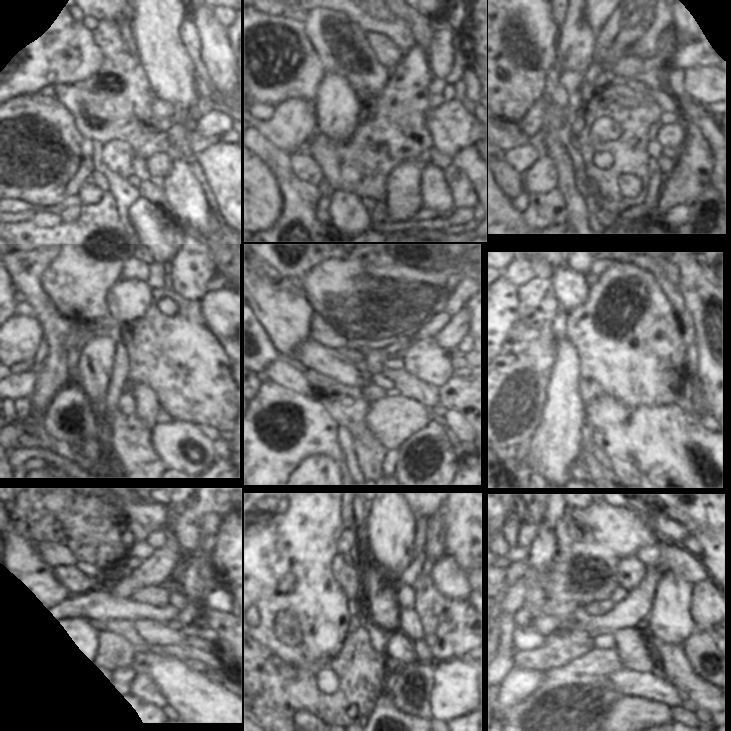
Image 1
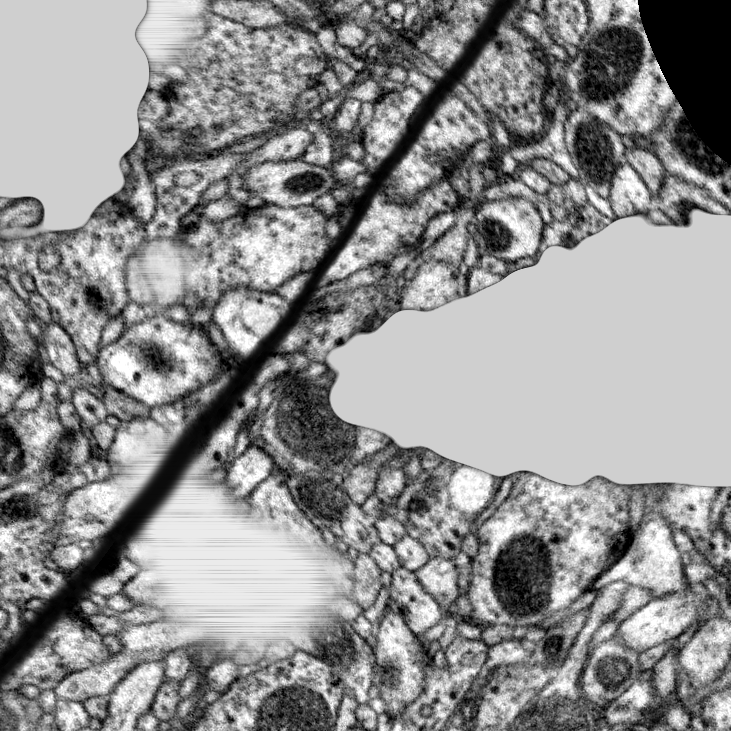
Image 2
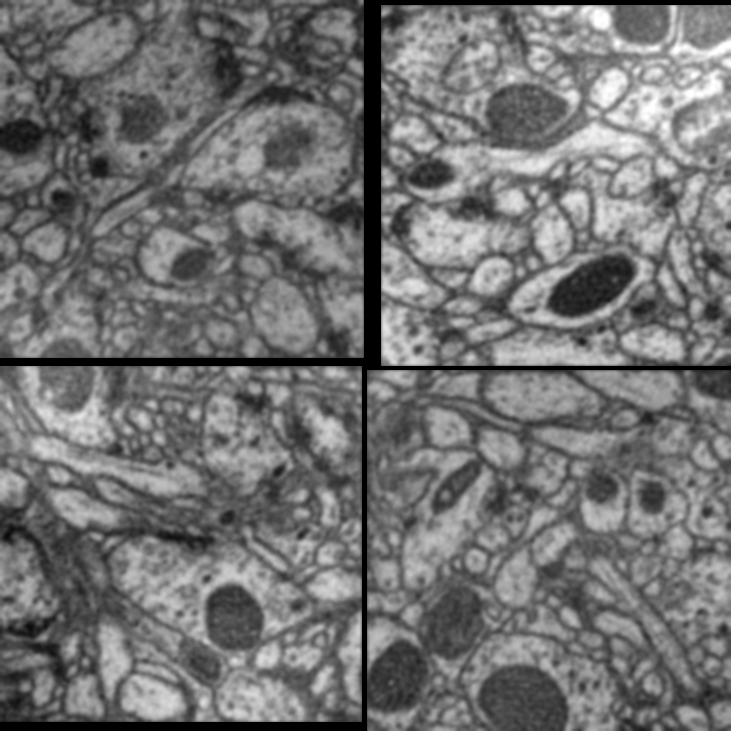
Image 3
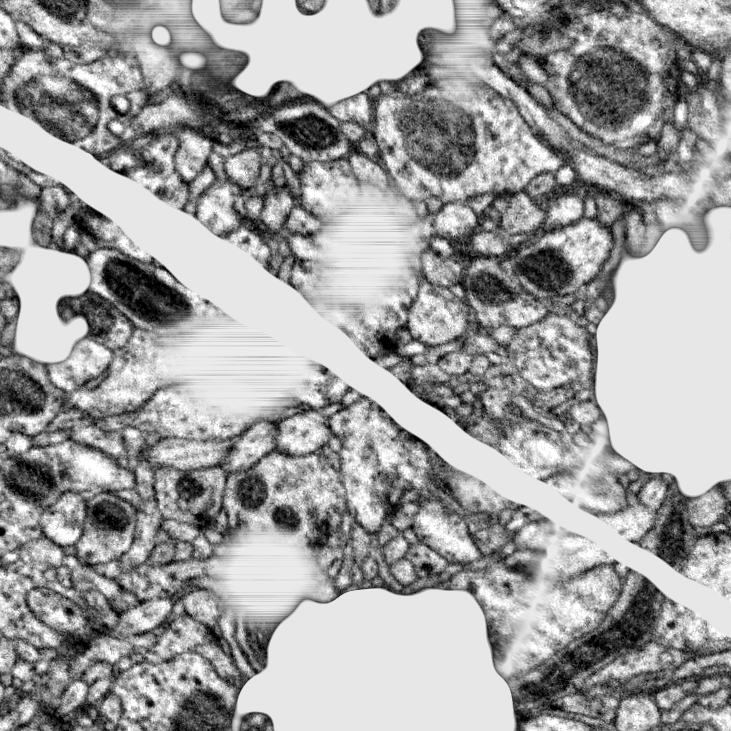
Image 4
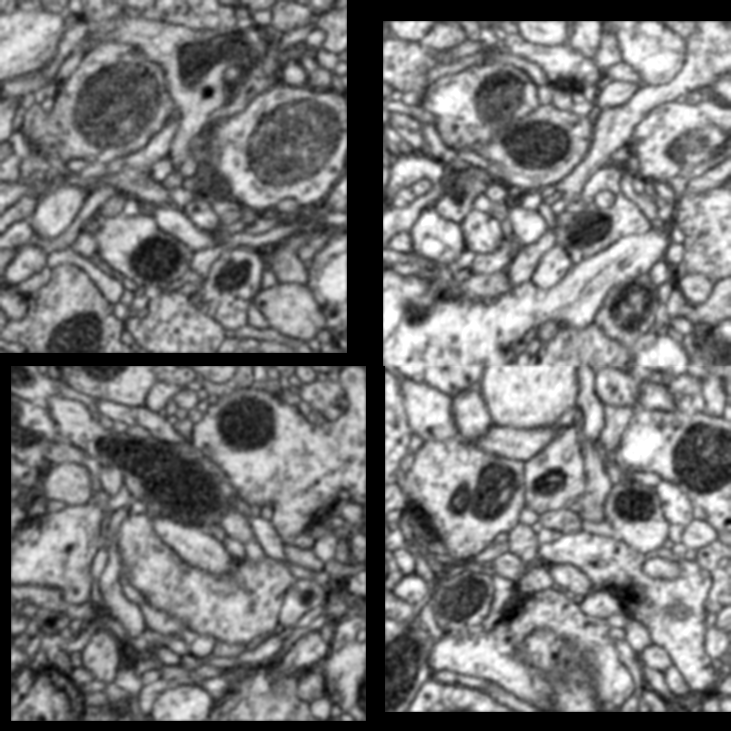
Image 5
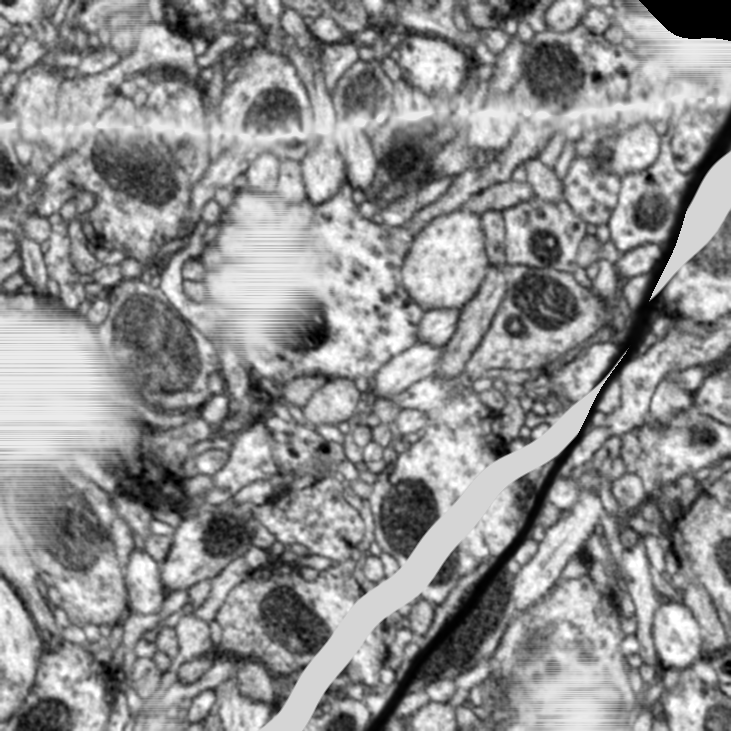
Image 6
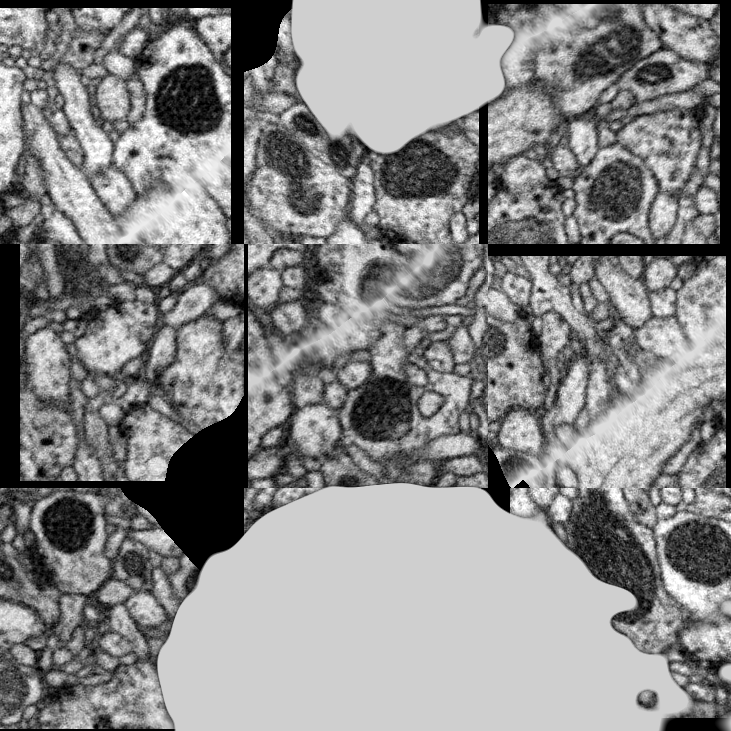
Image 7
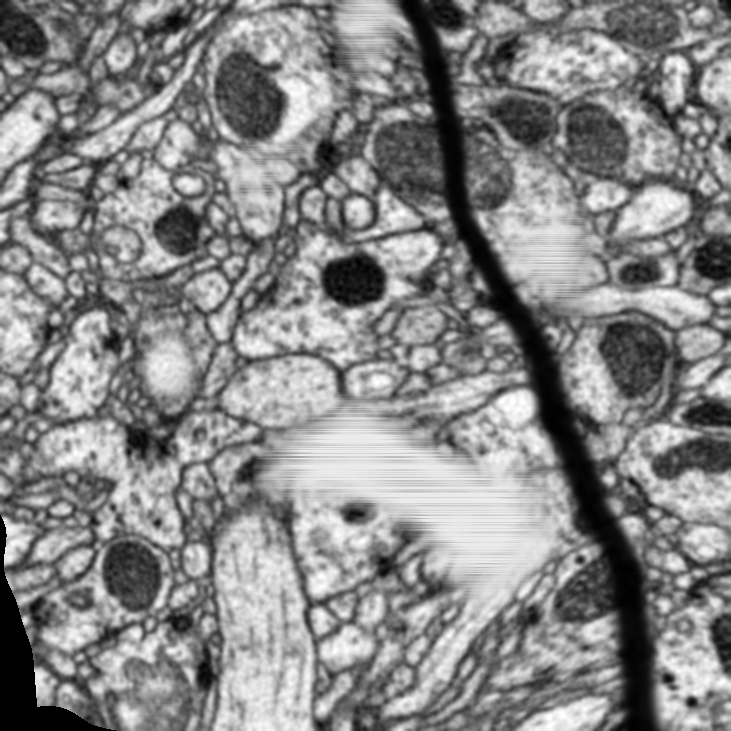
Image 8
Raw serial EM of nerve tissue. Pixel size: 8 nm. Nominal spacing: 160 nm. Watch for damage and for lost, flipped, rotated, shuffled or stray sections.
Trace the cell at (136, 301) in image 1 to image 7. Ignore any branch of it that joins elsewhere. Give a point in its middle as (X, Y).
(315, 430)

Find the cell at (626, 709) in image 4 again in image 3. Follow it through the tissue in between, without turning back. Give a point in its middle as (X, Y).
(83, 697)

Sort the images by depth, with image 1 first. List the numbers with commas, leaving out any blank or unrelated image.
1, 2, 3, 4, 5, 6, 7, 8

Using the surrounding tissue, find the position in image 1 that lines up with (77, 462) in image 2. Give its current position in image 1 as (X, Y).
(144, 122)

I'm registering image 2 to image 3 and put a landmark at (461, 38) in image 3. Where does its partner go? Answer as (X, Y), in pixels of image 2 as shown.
(240, 65)

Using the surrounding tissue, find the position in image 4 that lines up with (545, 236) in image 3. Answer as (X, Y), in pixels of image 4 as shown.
(223, 195)

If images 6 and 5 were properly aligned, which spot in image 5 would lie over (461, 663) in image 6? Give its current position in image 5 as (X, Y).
(147, 506)

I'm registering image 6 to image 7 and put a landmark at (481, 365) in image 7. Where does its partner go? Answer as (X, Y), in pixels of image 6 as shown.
(184, 61)

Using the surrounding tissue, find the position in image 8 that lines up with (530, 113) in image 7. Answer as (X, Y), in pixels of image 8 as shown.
(254, 586)

